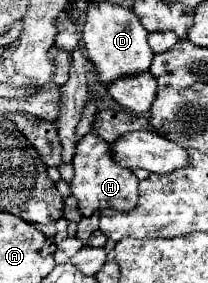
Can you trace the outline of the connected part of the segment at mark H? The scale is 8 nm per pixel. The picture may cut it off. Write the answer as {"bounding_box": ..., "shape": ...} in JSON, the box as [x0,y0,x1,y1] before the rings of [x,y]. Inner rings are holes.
{"bounding_box":[71,134,139,217],"shape":[[[85,134],[77,142],[77,150],[75,150],[75,158],[73,158],[75,176],[71,182],[71,192],[79,202],[79,210],[83,217],[91,216],[93,212],[97,212],[101,208],[133,210],[137,206],[139,180],[129,168],[123,168],[121,164],[117,164],[115,156],[111,156],[111,154],[113,154],[111,146],[95,134]]]}

